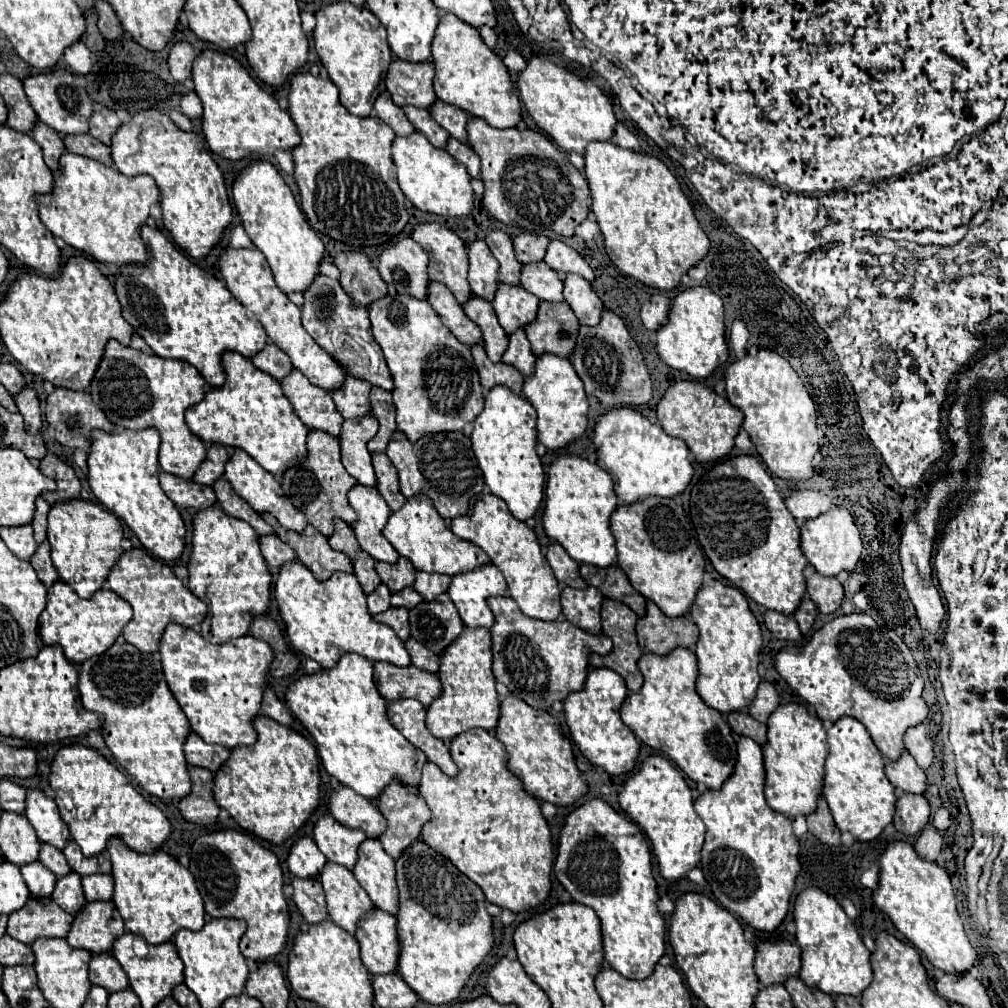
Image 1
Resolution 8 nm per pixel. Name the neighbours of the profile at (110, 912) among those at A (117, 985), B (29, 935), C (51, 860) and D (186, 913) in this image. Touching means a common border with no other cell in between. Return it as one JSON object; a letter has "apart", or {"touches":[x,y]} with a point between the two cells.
{"A":{"touches":[101,953]},"B":{"touches":[70,927]},"C":"apart","D":{"touches":[120,914]}}

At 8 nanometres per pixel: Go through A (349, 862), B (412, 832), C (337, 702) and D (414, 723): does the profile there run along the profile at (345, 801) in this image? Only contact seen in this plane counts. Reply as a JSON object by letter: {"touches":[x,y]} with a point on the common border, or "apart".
{"A":{"touches":[346,826]},"B":{"touches":[384,817]},"C":{"touches":[358,793]},"D":"apart"}

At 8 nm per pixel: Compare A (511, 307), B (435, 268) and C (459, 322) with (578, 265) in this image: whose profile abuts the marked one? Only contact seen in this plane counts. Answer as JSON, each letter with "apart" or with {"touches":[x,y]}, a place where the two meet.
{"A":"apart","B":"apart","C":"apart"}

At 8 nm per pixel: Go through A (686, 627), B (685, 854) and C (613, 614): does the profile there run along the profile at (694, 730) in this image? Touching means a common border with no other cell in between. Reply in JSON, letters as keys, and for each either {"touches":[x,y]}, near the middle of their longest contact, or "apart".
{"A":{"touches":[670,652]},"B":{"touches":[673,764]},"C":{"touches":[640,673]}}

